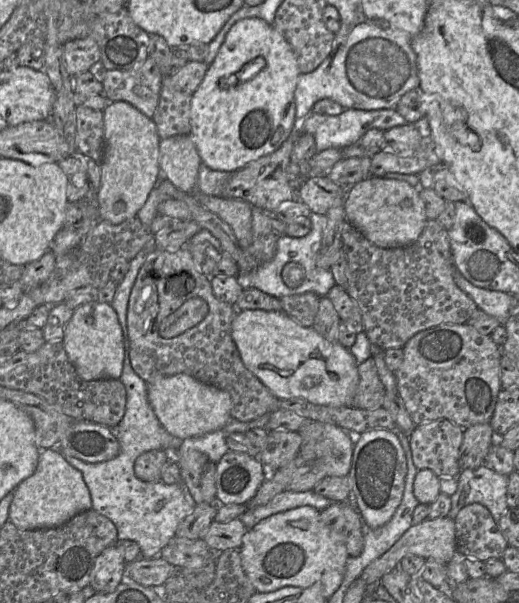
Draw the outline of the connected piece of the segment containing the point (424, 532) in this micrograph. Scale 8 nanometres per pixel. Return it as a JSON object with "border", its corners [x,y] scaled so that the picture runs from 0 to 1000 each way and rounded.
{"border":[[[863,856],[840,861],[819,861],[807,869],[792,871],[771,894],[738,920],[715,932],[696,950],[694,959],[705,970],[732,967],[738,954],[765,942],[773,927],[784,920],[802,920],[819,929],[834,927],[861,937],[881,917],[877,869]]]}

